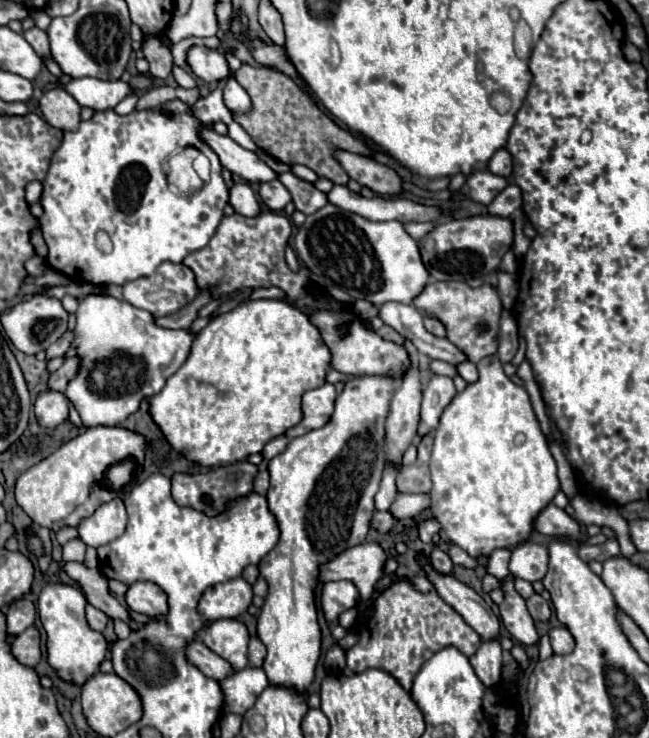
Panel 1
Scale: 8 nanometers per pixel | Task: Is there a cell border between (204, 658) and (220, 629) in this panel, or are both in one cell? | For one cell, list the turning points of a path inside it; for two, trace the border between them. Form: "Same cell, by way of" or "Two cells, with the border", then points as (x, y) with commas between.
Two cells, with the border (199, 639), (209, 650), (228, 660), (236, 671)

